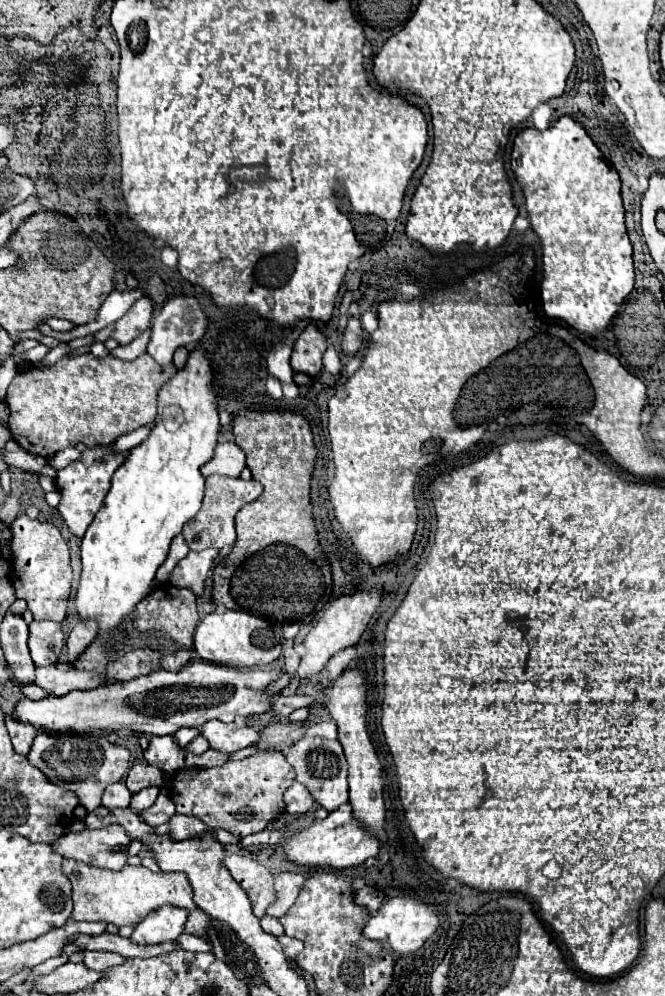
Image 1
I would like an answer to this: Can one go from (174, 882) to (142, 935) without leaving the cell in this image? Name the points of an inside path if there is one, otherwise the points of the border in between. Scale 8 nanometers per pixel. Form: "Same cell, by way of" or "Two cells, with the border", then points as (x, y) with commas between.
Two cells, with the border (136, 925), (149, 917), (160, 906), (179, 906), (186, 909), (187, 913), (189, 913), (189, 918), (185, 925), (185, 933)

